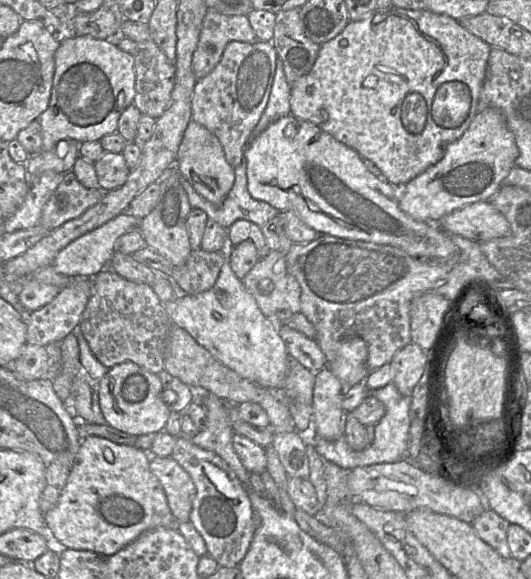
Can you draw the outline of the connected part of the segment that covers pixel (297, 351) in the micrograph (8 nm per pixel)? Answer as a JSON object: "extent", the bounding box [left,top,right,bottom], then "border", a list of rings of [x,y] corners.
{"extent":[278,326,327,373],"border":[[[278,326],[278,333],[289,355],[297,359],[305,368],[317,373],[327,367],[326,356],[314,339],[308,338],[289,326]]]}

